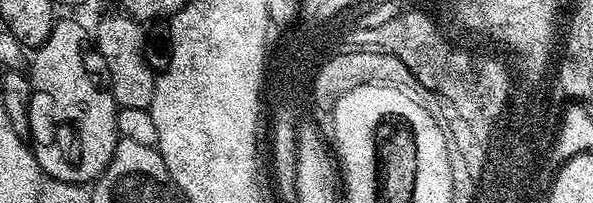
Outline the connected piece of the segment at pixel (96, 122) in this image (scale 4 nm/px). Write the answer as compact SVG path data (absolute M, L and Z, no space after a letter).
M58 19L54 23L47 42L43 42L31 56L31 67L27 72L33 86L33 97L29 103L29 131L31 152L37 157L38 169L50 180L75 182L88 185L96 181L111 162L119 139L117 135L116 100L104 87L101 88L89 77L85 69L85 28L77 20Z

